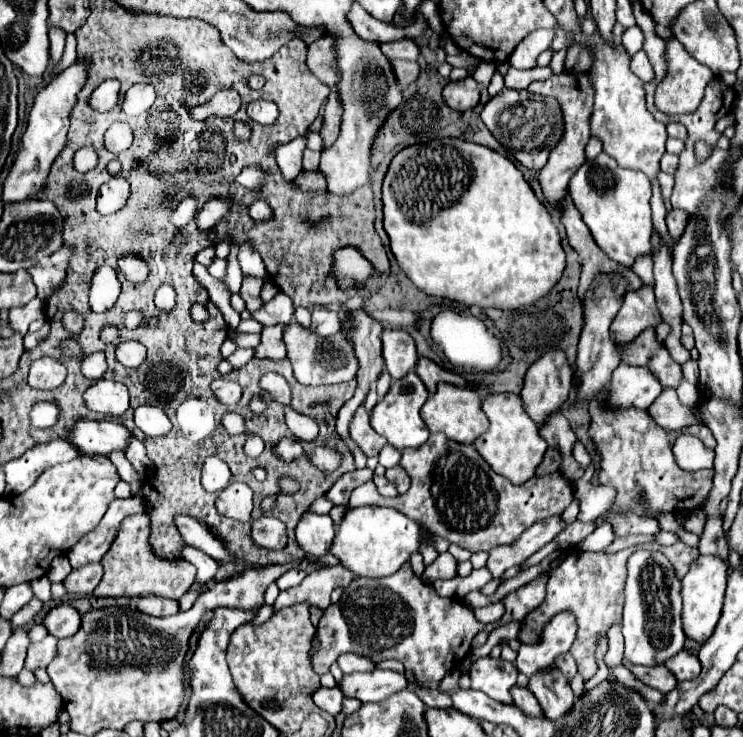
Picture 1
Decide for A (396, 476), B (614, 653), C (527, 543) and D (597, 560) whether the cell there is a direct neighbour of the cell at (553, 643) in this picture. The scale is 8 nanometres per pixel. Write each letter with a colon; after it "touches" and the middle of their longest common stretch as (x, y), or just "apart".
A: apart
B: apart
C: apart
D: touches (548, 621)

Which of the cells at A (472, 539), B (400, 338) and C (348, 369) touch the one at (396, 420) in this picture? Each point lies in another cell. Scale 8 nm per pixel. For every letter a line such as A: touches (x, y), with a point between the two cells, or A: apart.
A: touches (419, 446)
B: touches (404, 375)
C: apart

